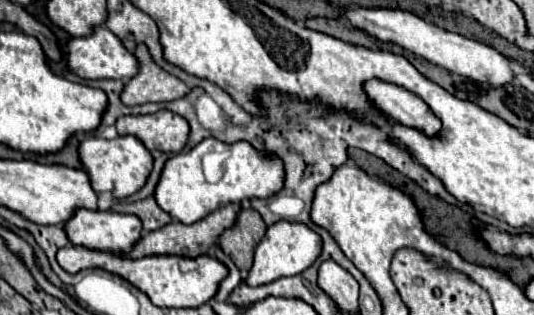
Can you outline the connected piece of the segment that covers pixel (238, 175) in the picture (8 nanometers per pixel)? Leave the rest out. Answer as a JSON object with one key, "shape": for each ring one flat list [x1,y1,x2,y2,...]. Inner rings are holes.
{"shape":[[206,138,198,146,194,146,190,152,180,152,166,162,154,196,160,208,164,208,172,218,180,220,182,224,194,224,196,220,202,220,204,216,208,216,208,212,214,212,216,208,224,204,242,202,246,198,274,196,276,192,284,188,284,176,286,176,284,162,280,156,272,152,258,150,250,142,244,142,244,140,226,144,216,138],[208,152,230,152,230,164,226,166,218,184,206,182,202,174,202,158]]}

